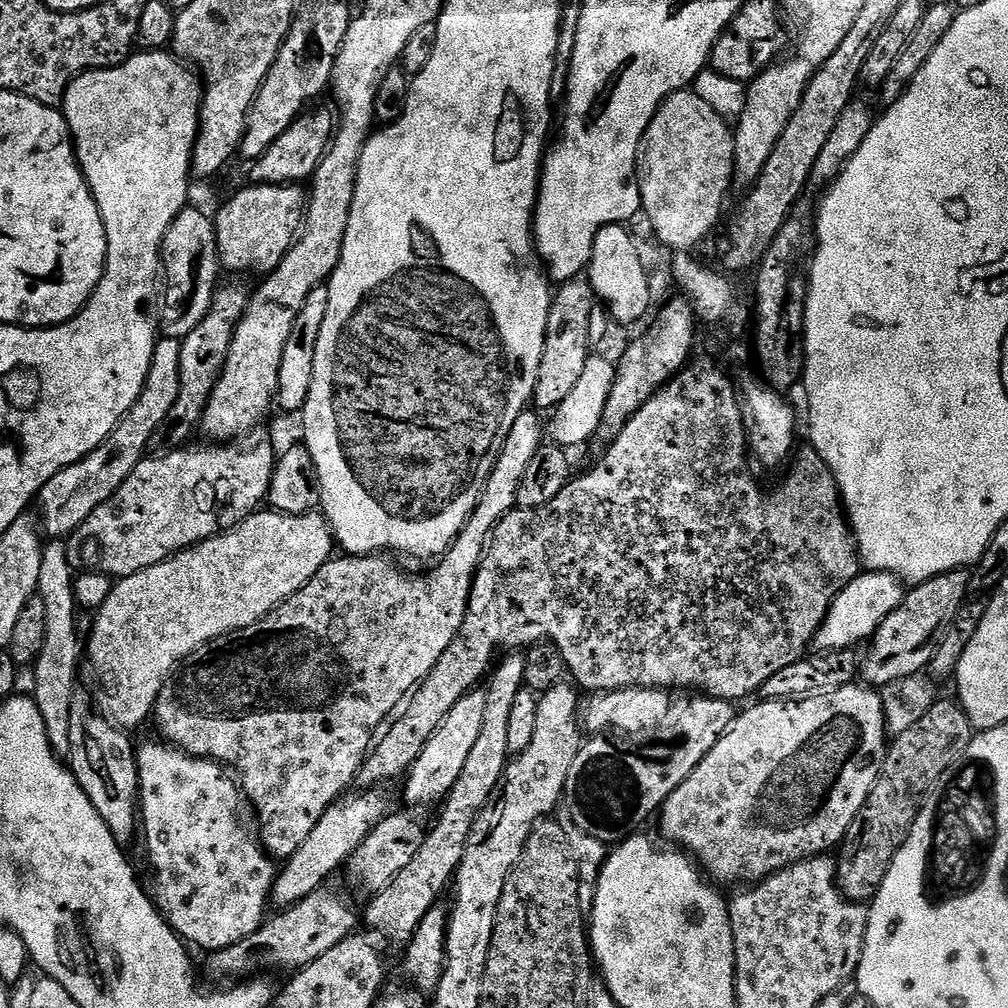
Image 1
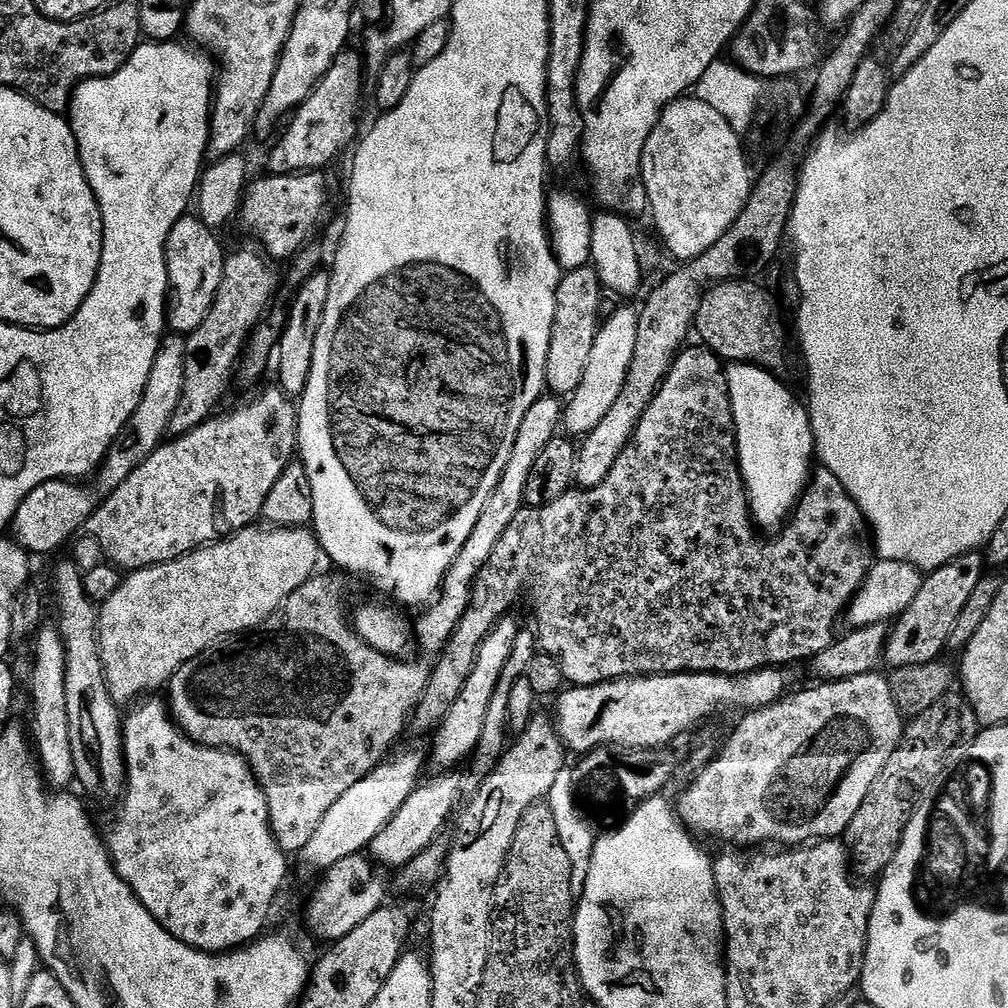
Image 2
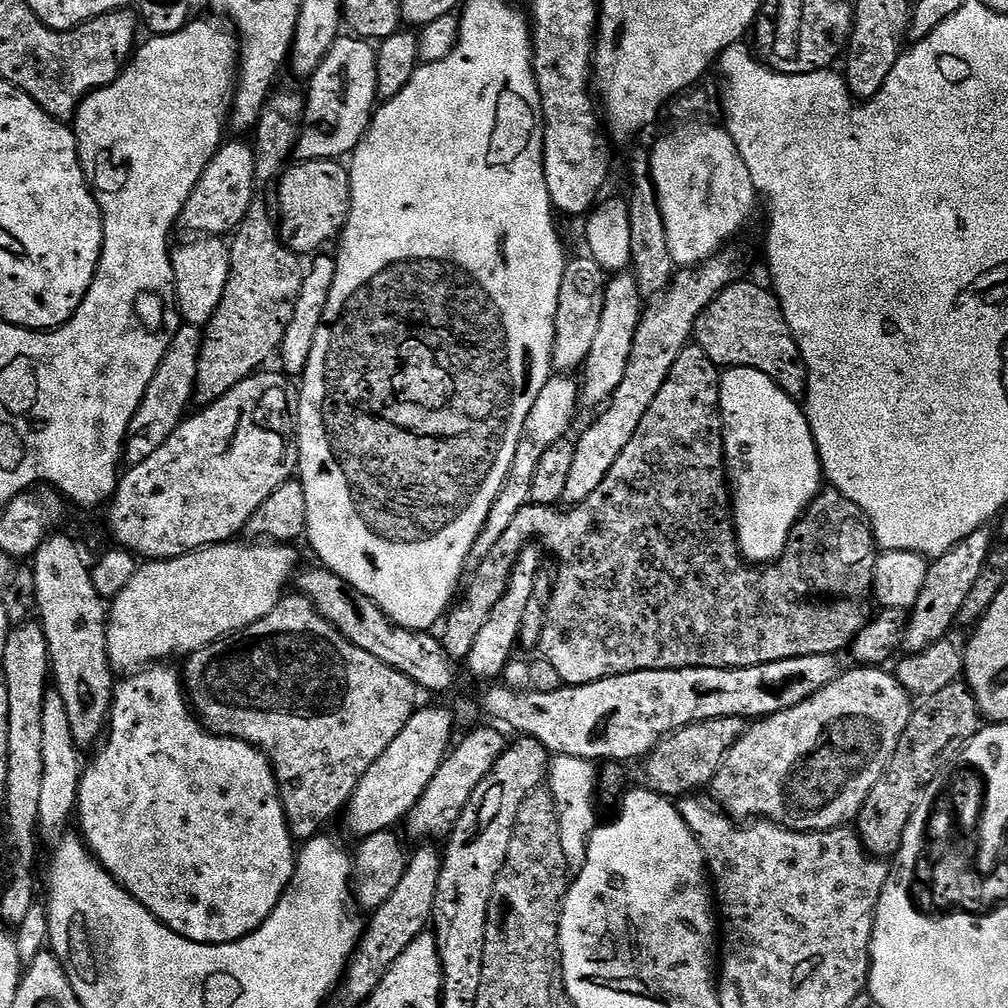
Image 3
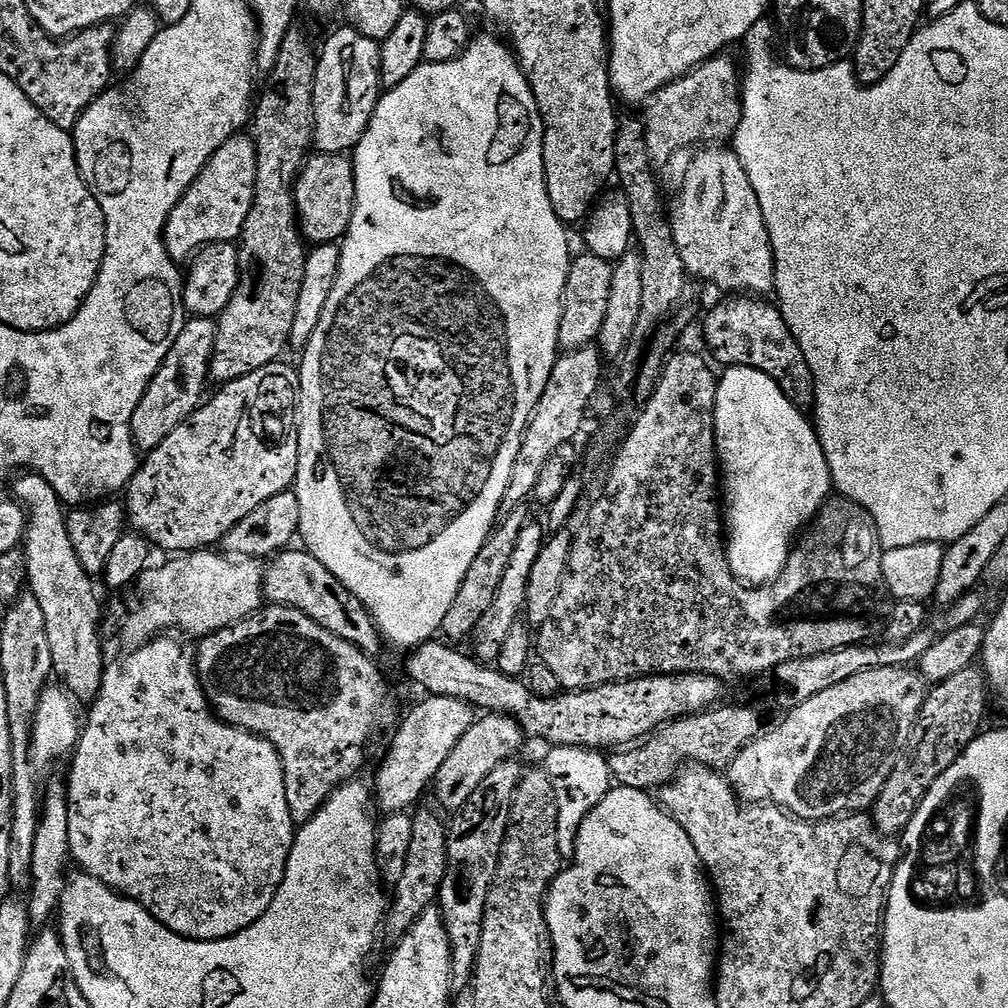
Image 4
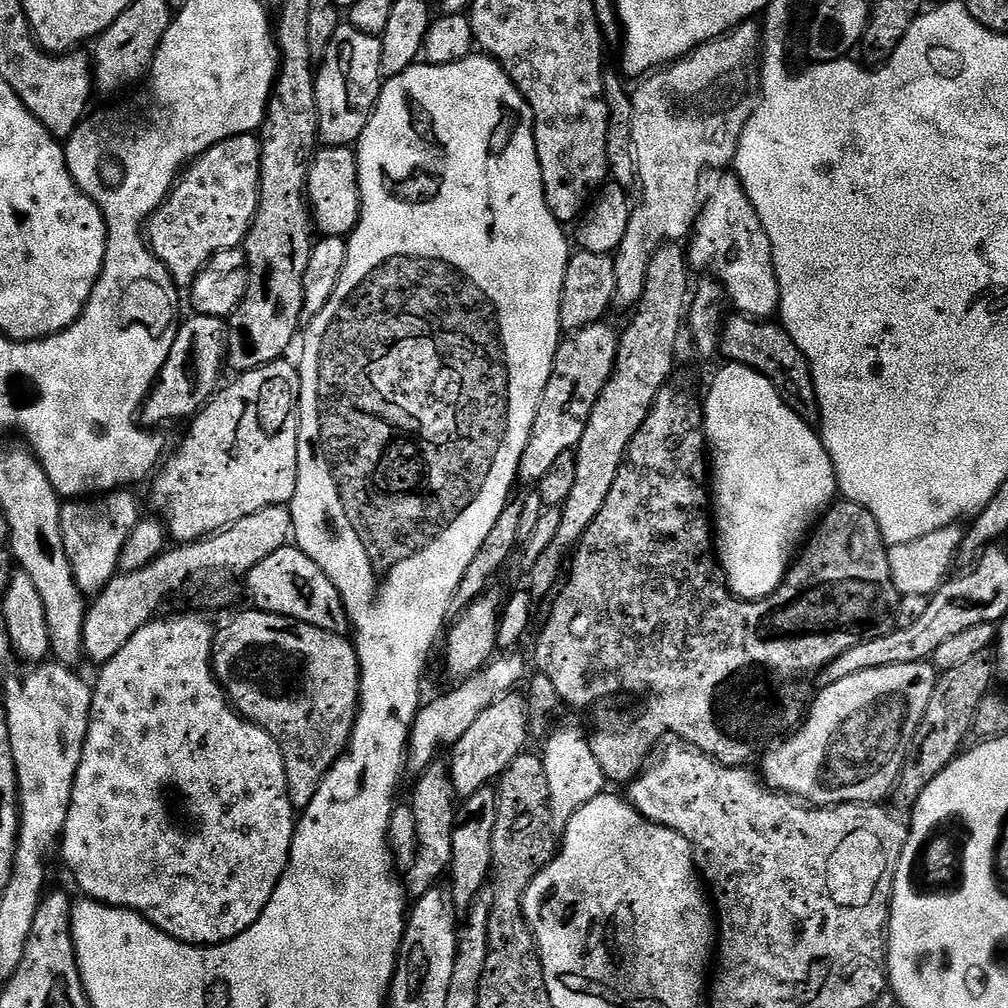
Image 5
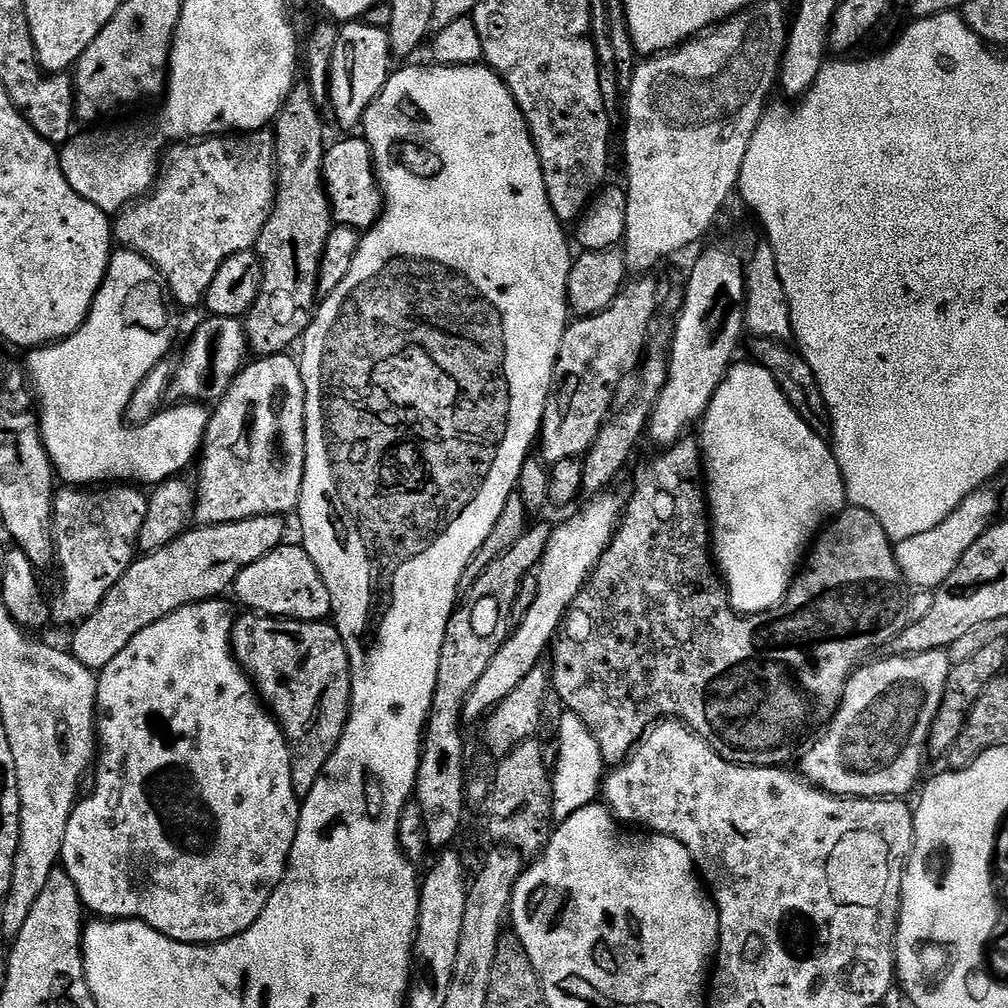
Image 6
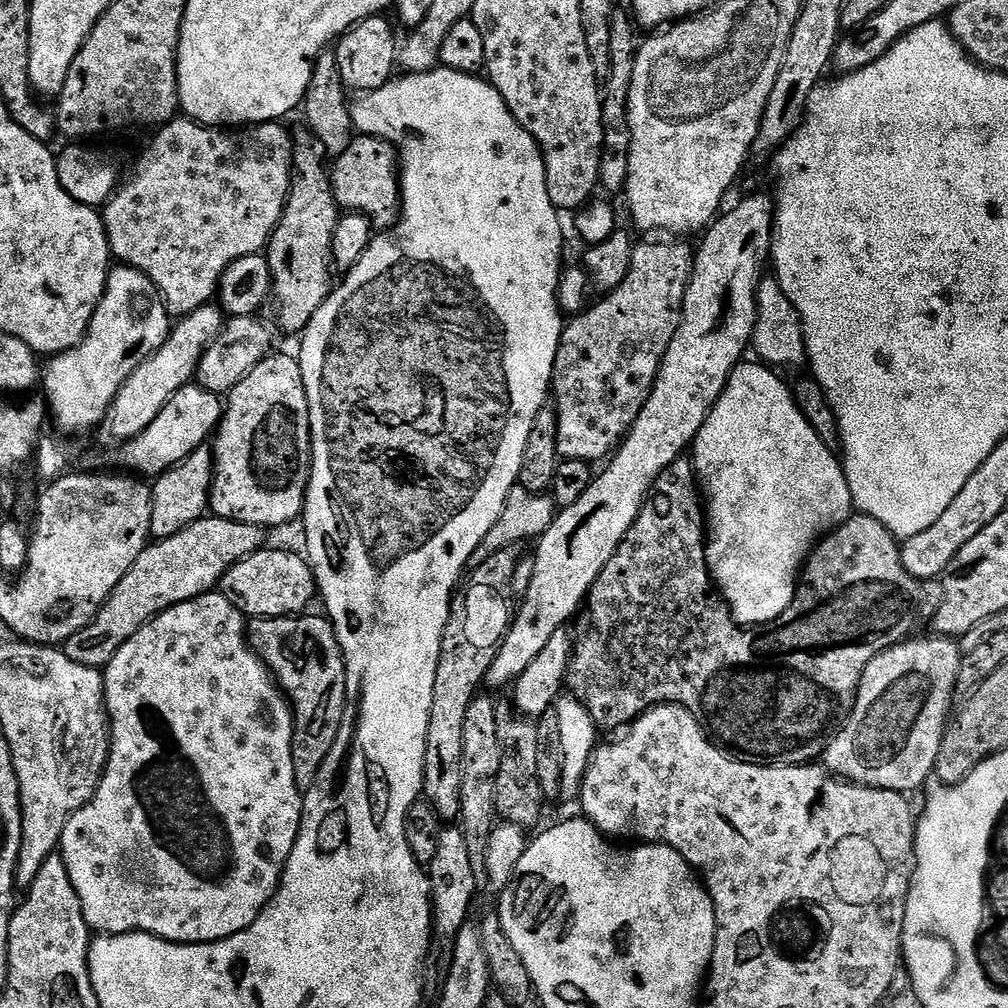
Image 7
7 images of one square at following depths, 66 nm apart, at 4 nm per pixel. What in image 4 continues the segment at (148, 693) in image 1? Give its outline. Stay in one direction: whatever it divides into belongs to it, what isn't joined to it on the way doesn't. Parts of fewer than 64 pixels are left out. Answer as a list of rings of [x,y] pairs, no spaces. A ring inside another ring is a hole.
[[[201,550],[189,552],[179,558],[172,558],[169,564],[161,568],[149,567],[134,585],[136,601],[129,606],[129,616],[124,620],[124,640],[129,649],[140,648],[149,644],[157,636],[171,633],[171,628],[177,628],[185,637],[203,638],[212,632],[230,628],[240,620],[245,620],[253,612],[259,612],[265,603],[264,574],[265,565],[256,558],[233,559],[227,554],[216,550]]]

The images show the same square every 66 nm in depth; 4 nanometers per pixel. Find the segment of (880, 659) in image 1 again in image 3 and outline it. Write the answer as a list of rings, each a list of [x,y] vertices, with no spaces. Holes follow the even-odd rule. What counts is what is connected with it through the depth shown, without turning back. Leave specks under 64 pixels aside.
[[[987,527],[967,535],[956,547],[946,554],[935,557],[929,565],[926,584],[915,606],[910,610],[903,649],[909,654],[920,653],[934,642],[947,636],[953,629],[962,605],[975,585],[985,562],[994,547],[994,534]]]

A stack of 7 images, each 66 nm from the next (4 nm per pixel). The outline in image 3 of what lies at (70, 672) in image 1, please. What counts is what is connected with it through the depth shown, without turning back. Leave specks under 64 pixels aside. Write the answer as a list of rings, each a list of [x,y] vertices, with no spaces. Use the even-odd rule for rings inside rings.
[[[50,690],[43,700],[42,714],[42,787],[38,802],[38,828],[41,837],[55,841],[65,833],[68,820],[76,809],[77,788],[83,772],[80,750],[73,742],[73,731],[66,715],[66,706],[59,693]]]

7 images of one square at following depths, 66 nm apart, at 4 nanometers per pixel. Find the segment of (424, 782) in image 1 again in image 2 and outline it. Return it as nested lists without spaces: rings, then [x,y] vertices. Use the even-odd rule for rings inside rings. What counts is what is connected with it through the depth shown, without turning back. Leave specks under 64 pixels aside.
[[[509,614],[490,630],[490,634],[482,642],[478,650],[478,658],[474,662],[474,670],[470,678],[466,678],[466,686],[462,686],[462,694],[454,698],[454,706],[444,715],[435,729],[436,737],[432,740],[432,760],[441,764],[441,769],[448,770],[451,764],[460,764],[469,759],[478,746],[478,738],[482,738],[482,729],[486,722],[486,710],[490,710],[490,698],[494,698],[494,690],[502,678],[502,670],[510,658],[510,650],[518,638],[522,627],[521,621],[515,620],[515,615]]]

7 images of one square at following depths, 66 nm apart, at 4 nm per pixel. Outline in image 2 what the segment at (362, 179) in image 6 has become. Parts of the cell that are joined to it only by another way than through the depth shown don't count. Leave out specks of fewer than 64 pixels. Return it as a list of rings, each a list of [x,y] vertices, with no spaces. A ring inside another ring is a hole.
[[[323,171],[290,174],[264,174],[261,180],[253,179],[244,191],[244,203],[238,213],[241,224],[252,236],[261,240],[263,251],[273,261],[288,260],[309,247],[308,239],[324,220],[328,208],[328,180]]]

